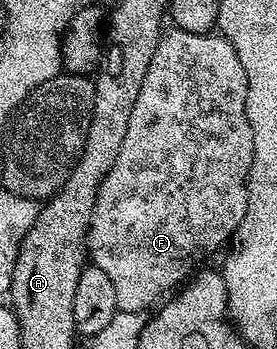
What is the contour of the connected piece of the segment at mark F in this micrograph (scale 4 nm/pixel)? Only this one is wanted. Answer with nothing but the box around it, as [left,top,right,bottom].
[87,26,254,313]

